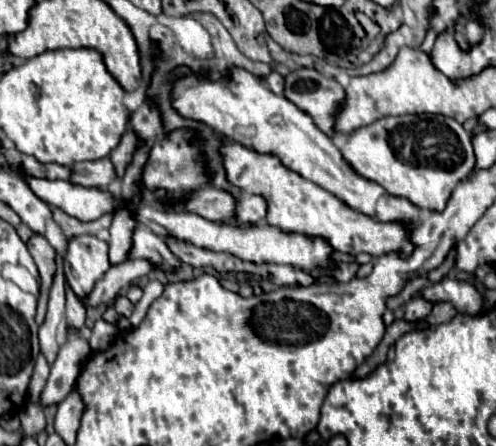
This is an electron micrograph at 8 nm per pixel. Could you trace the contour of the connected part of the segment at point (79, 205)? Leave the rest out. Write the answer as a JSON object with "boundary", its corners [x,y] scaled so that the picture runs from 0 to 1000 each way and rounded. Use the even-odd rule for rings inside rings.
{"boundary":[[[54,397],[58,419],[75,442],[83,442],[95,460],[127,469],[135,482],[155,487],[163,496],[188,496],[216,473],[232,473],[240,464],[240,442],[212,424],[175,424],[163,415],[143,415],[139,406],[95,406]]]}

